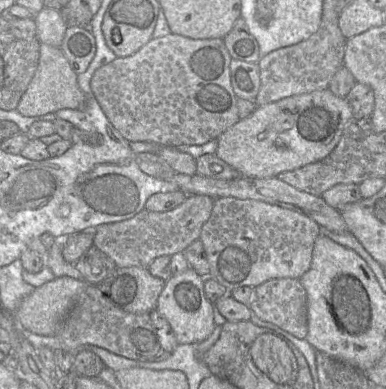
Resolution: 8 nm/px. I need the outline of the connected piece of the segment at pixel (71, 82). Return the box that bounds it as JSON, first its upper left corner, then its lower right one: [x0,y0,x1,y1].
[16,43,86,117]

